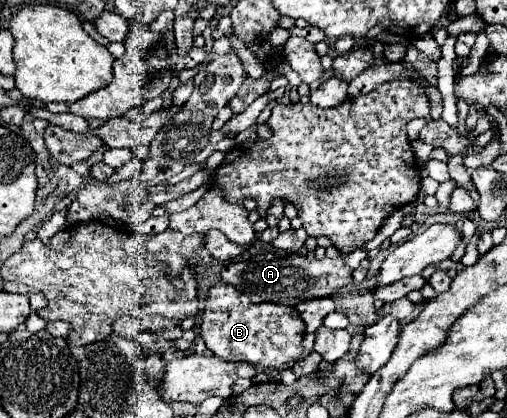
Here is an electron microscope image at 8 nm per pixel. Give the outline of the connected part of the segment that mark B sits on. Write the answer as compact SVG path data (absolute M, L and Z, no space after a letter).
M223 283L209 291L205 299L205 313L201 315L199 333L213 355L225 361L247 361L265 369L283 369L287 363L301 359L305 323L299 317L299 311L289 305L253 304L247 295L237 291L232 285Z

